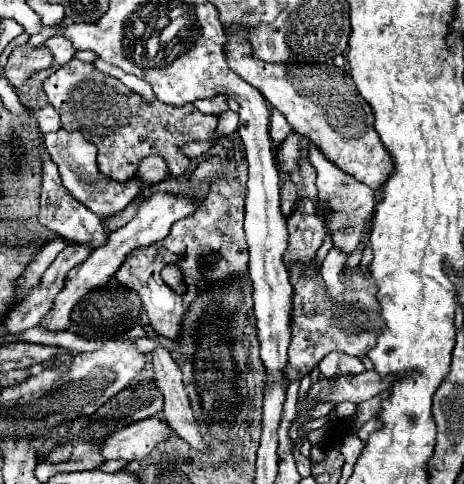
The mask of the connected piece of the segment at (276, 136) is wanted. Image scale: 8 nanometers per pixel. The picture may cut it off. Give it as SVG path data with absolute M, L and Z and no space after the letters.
M276 109L271 111L270 136L276 145L279 145L291 132L287 120Z

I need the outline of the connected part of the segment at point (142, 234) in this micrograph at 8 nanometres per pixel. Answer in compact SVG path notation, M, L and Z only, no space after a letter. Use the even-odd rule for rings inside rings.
M154 192L152 196L148 196L148 200L144 200L138 208L138 214L134 216L134 220L130 220L124 228L114 230L106 244L102 244L100 248L92 250L92 254L78 266L74 266L68 274L66 274L66 282L62 292L54 298L54 304L50 308L50 312L40 320L40 326L50 330L50 332L60 332L60 330L68 330L70 324L70 310L72 306L88 292L92 292L94 288L106 286L108 280L114 276L114 272L120 268L120 264L124 262L124 258L128 258L128 254L136 248L160 242L168 236L170 228L174 222L190 216L196 210L196 198L192 196L184 196L184 194L170 194L170 192Z

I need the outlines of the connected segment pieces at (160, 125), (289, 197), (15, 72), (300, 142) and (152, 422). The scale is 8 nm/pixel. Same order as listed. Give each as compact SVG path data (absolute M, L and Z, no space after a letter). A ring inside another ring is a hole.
M72 60L44 80L44 92L50 104L62 116L64 130L84 132L98 148L98 166L112 180L130 180L138 164L152 154L166 158L170 174L182 176L188 170L188 158L180 152L180 146L190 140L210 140L214 136L218 116L202 114L194 104L170 106L154 100L146 102L140 94L128 90L120 80L100 72L94 64ZM90 104L92 104L92 126L90 126ZM112 130L118 130L112 134Z
M288 180L282 188L280 188L280 196L282 196L282 212L284 216L290 216L294 206L296 206L296 200L300 198L300 192L294 188L292 180Z
M18 46L8 56L8 64L4 68L4 74L12 82L14 88L20 88L32 74L46 70L54 64L54 56L48 48L30 48L30 46Z
M292 132L280 146L278 146L278 156L282 160L280 168L286 170L288 174L292 174L294 170L298 170L298 158L300 158L300 148L304 148L304 152L308 150L310 140L306 140L304 136Z
M160 416L140 420L136 424L130 424L122 428L120 432L112 434L104 442L104 458L114 460L114 458L124 458L124 460L142 460L146 458L152 448L160 442L166 442L172 436L172 428L168 422Z

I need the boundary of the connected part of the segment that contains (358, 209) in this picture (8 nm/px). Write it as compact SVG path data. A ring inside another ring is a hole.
M312 146L308 150L308 156L310 156L312 166L318 172L318 180L316 180L316 186L318 186L318 192L320 192L318 194L320 196L318 210L320 210L320 214L324 214L324 208L332 208L334 214L324 216L326 228L332 232L334 246L338 246L344 254L350 254L360 244L362 234L364 234L364 226L366 226L370 214L374 212L374 204L376 204L374 198L372 198L374 190L370 190L366 184L356 182L352 176L340 172L340 168L330 164L330 160L326 160L326 156L316 146Z

